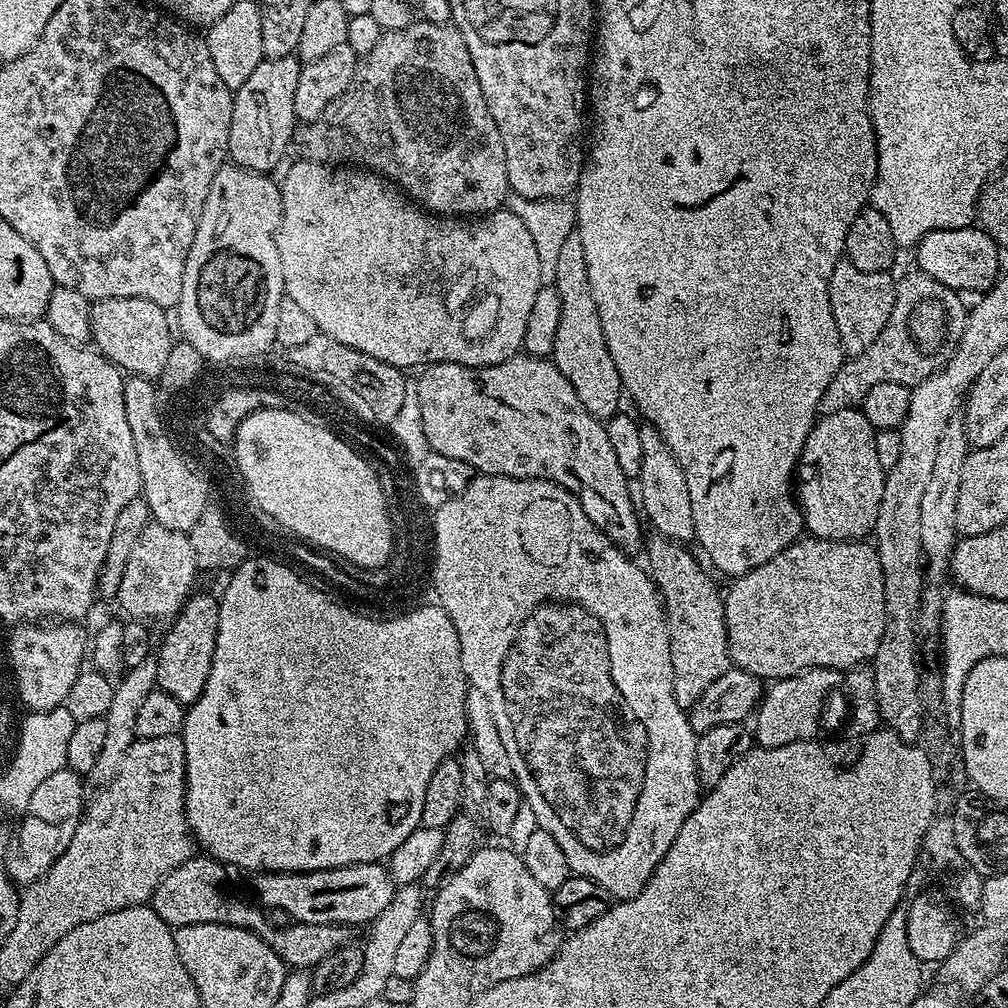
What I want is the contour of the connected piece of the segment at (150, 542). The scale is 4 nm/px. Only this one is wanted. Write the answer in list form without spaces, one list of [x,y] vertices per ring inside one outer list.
[[[150,522],[130,554],[126,574],[122,576],[122,585],[116,597],[117,603],[121,604],[129,619],[142,622],[169,621],[191,595],[199,572],[198,553],[191,537],[185,532],[170,530],[162,524]]]

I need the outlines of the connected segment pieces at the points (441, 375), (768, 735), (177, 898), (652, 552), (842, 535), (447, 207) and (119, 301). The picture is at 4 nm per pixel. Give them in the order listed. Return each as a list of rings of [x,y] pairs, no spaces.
[[[517,354],[485,368],[429,364],[420,374],[420,385],[417,388],[415,385],[414,394],[420,400],[422,428],[431,451],[441,452],[446,458],[458,458],[486,476],[554,482],[576,495],[582,510],[586,510],[586,518],[590,518],[596,529],[605,532],[619,548],[633,550],[639,546],[642,516],[633,489],[632,492],[628,489],[629,477],[624,476],[622,466],[618,466],[604,424],[578,402],[574,386],[551,359]]]
[[[809,668],[798,676],[785,676],[784,679],[775,681],[772,688],[763,695],[762,701],[754,713],[754,740],[762,748],[781,748],[799,740],[812,740],[822,731],[822,717],[824,706],[833,692],[841,687],[842,676],[835,668]]]
[[[193,855],[191,860],[182,862],[182,866],[170,870],[170,874],[166,874],[162,882],[158,882],[150,906],[156,911],[158,918],[162,918],[162,922],[166,922],[173,929],[181,928],[184,924],[225,924],[250,930],[263,936],[264,941],[276,951],[278,958],[292,970],[311,970],[321,964],[331,952],[337,952],[349,943],[349,929],[339,924],[291,922],[284,927],[268,924],[263,907],[257,906],[251,899],[239,900],[238,897],[220,889],[223,871],[225,872],[225,869],[207,855]]]
[[[659,534],[653,537],[648,544],[646,568],[662,597],[668,621],[674,698],[681,708],[688,710],[700,701],[710,686],[714,686],[714,682],[718,682],[718,678],[722,678],[722,674],[733,667],[724,617],[725,593],[716,585],[717,577],[696,561],[695,554],[688,549],[691,547]]]
[[[859,407],[820,416],[812,425],[812,433],[804,443],[802,467],[798,472],[799,484],[801,480],[799,499],[807,505],[814,503],[820,492],[837,492],[840,495],[836,508],[803,509],[807,531],[812,531],[809,533],[813,537],[856,542],[875,529],[886,475],[882,462],[878,462],[876,433],[877,429],[873,428]]]
[[[426,19],[413,22],[406,30],[386,32],[384,37],[356,65],[356,73],[350,86],[335,100],[322,110],[316,120],[301,123],[294,133],[294,148],[305,160],[313,160],[319,164],[333,166],[359,166],[365,170],[379,170],[397,188],[403,190],[421,208],[441,216],[453,218],[475,218],[481,214],[495,212],[507,201],[510,195],[508,175],[506,174],[506,154],[498,134],[498,126],[486,106],[486,98],[482,94],[482,86],[478,82],[478,74],[474,70],[474,62],[462,34],[452,24],[432,24]]]
[[[110,298],[109,300],[97,300],[91,309],[92,333],[91,339],[100,355],[111,357],[112,352],[117,352],[130,367],[133,373],[143,374],[145,377],[152,378],[157,375],[158,370],[164,369],[171,357],[171,350],[174,345],[172,338],[172,328],[168,325],[169,313],[154,302],[146,298]]]

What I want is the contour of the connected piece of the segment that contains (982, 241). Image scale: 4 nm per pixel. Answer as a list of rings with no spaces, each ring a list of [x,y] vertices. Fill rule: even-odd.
[[[979,226],[931,231],[920,239],[914,255],[919,271],[959,292],[983,294],[993,287],[1002,270],[1000,249]]]

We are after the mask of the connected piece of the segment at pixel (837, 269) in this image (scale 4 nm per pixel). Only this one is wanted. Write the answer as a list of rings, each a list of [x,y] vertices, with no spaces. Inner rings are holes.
[[[847,258],[840,259],[834,266],[828,283],[830,310],[834,314],[834,326],[838,326],[838,338],[849,357],[860,356],[870,350],[878,334],[882,334],[886,322],[890,322],[897,285],[897,281],[890,277],[888,272],[858,270],[858,266],[854,266]]]

